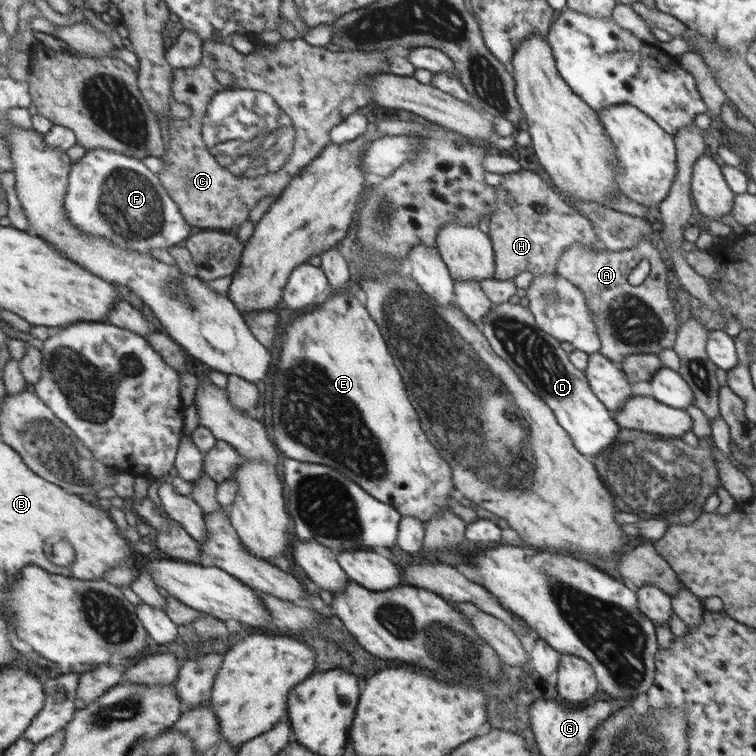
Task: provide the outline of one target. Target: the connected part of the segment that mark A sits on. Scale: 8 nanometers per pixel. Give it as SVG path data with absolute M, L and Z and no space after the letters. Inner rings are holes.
M644 237L622 252L595 249L582 243L571 244L558 260L557 274L585 293L600 334L600 352L610 360L619 363L628 355L657 355L661 350L673 348L680 320L676 320L675 306L672 306L668 296L668 268L650 238ZM642 260L648 260L651 264L650 272L644 283L632 286L628 283L628 276Z

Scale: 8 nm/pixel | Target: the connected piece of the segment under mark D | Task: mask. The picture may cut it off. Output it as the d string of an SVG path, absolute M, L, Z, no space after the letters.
M506 301L495 304L480 320L479 326L486 328L486 336L490 336L490 344L498 348L498 356L502 356L508 364L512 364L520 374L522 382L534 388L534 394L542 398L546 405L556 414L558 424L570 434L573 445L581 453L590 456L602 454L602 450L612 444L618 436L618 424L612 420L610 412L604 408L597 394L590 389L589 381L586 379L584 369L576 368L568 360L568 364L562 364L558 356L554 356L553 346L558 354L566 354L560 348L560 341L556 340L540 326L530 324L526 326L526 316L532 316L530 307L512 304Z

